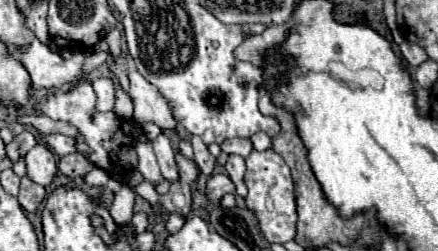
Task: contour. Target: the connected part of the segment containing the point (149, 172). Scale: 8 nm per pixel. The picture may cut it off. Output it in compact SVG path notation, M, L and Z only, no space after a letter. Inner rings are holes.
M144 137L144 141L140 141L140 145L134 145L136 153L138 153L138 171L144 175L144 179L148 183L152 183L154 187L164 181L162 173L160 173L160 167L158 167L158 161L156 161L156 155L152 151L152 143L148 137Z

